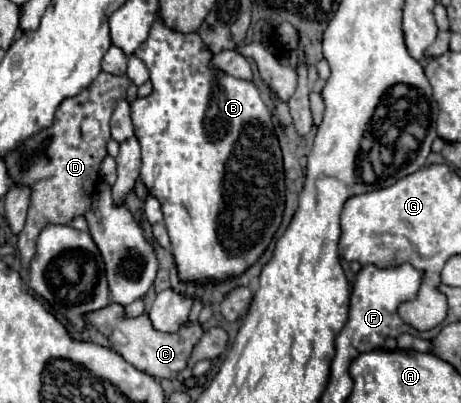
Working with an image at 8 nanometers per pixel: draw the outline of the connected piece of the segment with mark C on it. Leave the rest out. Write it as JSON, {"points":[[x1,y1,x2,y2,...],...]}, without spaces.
{"points":[[110,304,102,310,88,314,88,322,94,328,98,328,104,336,108,336,112,348,126,362,130,362,134,368,154,376,156,380,176,378,178,372,186,368,190,354,192,354,194,346,198,344,198,338,202,338,202,334,204,334,204,330,198,326,198,322,194,322,192,326,182,326,174,334,162,334,152,328,152,322,148,320,146,314,138,316,138,318,124,318,124,308,120,304]]}

